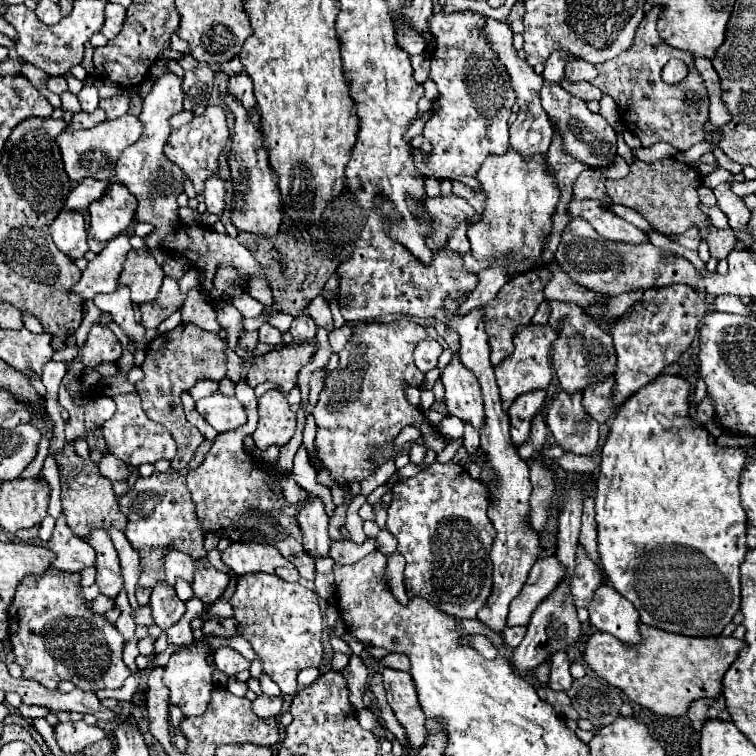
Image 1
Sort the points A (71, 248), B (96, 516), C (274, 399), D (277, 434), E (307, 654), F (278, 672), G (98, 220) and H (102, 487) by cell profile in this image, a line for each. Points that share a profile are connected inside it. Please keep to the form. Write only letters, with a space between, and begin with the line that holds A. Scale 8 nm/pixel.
A
B H
C D
E F
G

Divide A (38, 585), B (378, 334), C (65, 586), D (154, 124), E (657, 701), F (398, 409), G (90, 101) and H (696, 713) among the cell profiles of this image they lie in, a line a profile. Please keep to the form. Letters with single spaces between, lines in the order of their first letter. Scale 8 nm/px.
A C
B F
D
E
G
H

